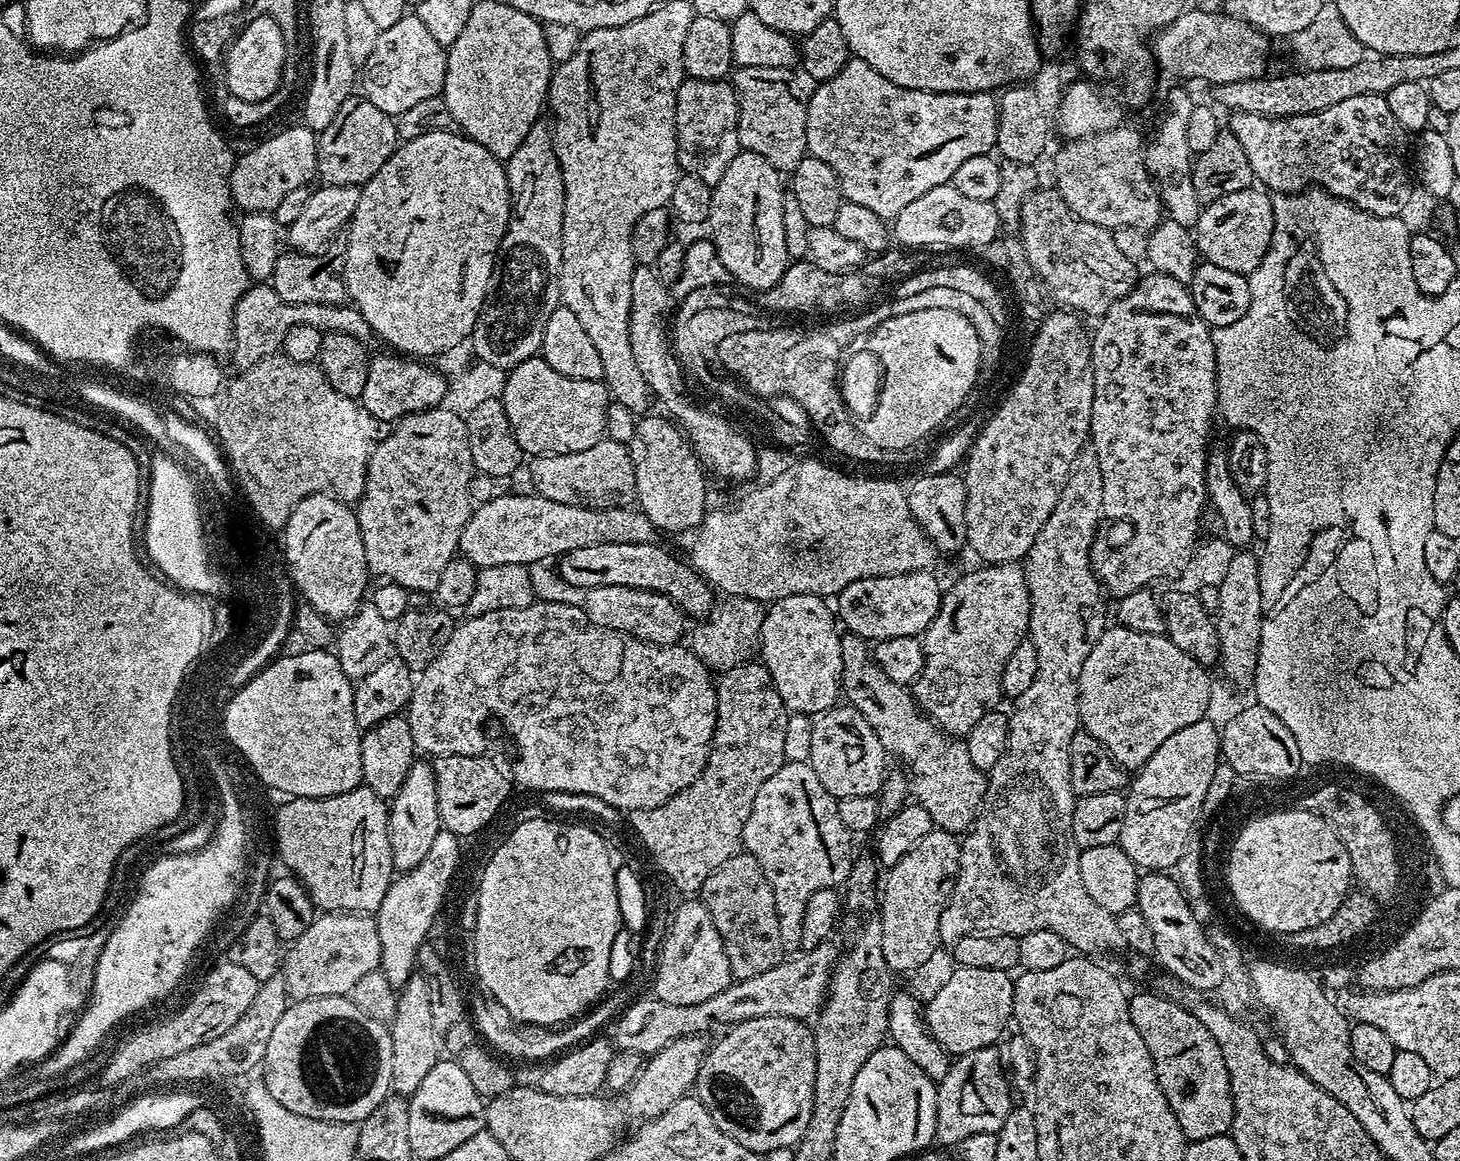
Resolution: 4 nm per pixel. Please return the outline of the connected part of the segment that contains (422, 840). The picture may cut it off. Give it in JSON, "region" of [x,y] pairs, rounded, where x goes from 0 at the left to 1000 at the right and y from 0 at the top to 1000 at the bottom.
{"region":[[[285,653],[278,670],[276,671],[275,677],[273,677],[273,682],[269,684],[266,693],[266,721],[269,748],[272,752],[284,749],[289,739],[293,736],[301,715],[300,684],[296,659],[292,654]]]}

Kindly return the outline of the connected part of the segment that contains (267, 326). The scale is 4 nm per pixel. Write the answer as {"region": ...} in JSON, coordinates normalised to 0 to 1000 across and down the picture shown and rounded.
{"region":[[[184,243],[173,244],[163,257],[159,264],[159,295],[158,307],[162,314],[162,318],[166,319],[174,315],[179,308],[190,306],[192,302],[196,284],[199,281],[215,281],[218,286],[229,288],[240,288],[249,295],[255,292],[256,287],[253,277],[248,274],[248,270],[242,264],[236,262],[221,262],[221,260],[207,260],[202,262],[194,258]]]}

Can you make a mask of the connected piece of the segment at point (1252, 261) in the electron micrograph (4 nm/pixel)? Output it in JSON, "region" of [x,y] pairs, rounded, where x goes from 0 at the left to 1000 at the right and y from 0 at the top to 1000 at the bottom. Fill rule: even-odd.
{"region":[[[858,160],[848,164],[848,167],[840,167],[840,171],[834,171],[823,178],[818,196],[818,214],[825,225],[854,239],[862,229],[864,222],[867,222],[872,202],[871,169]]]}

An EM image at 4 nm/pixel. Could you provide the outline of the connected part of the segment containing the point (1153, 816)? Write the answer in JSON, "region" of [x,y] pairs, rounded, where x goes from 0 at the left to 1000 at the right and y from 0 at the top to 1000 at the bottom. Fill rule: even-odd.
{"region":[[[830,618],[815,622],[815,625],[810,625],[810,629],[801,632],[801,636],[799,636],[799,639],[796,639],[796,643],[793,643],[793,646],[788,649],[788,653],[777,666],[772,680],[771,705],[766,724],[769,734],[778,743],[779,748],[786,749],[787,752],[805,748],[805,743],[817,723],[816,716],[818,715],[819,709],[823,706],[826,680],[832,671],[832,663],[836,657],[836,627]]]}

